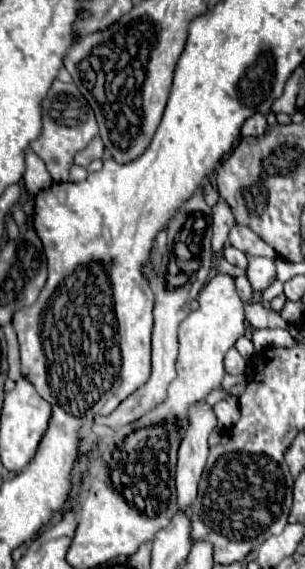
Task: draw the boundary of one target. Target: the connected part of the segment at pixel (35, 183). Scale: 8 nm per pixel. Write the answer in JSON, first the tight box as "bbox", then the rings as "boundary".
{"bbox":[24,148,52,194],"boundary":[[[28,148],[26,150],[26,172],[24,172],[24,186],[30,194],[38,194],[42,188],[52,184],[52,176],[46,170],[46,164]]]}

